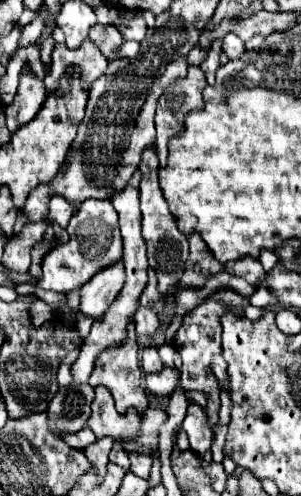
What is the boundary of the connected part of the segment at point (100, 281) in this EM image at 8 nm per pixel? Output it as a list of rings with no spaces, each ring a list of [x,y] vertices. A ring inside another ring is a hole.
[[[121,261],[99,271],[91,279],[91,283],[85,283],[79,289],[79,295],[81,295],[79,313],[91,317],[93,321],[103,319],[107,307],[115,301],[115,295],[119,295],[123,283],[125,283],[125,279],[123,279],[123,263]]]

